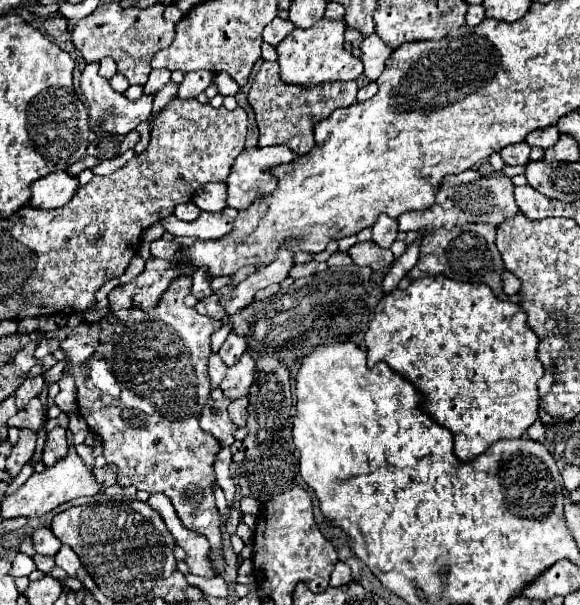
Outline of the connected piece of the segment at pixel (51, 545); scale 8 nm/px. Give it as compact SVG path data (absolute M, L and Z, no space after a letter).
M36 528L32 532L32 544L38 554L46 554L46 556L54 556L62 546L62 542L50 532L50 528Z

